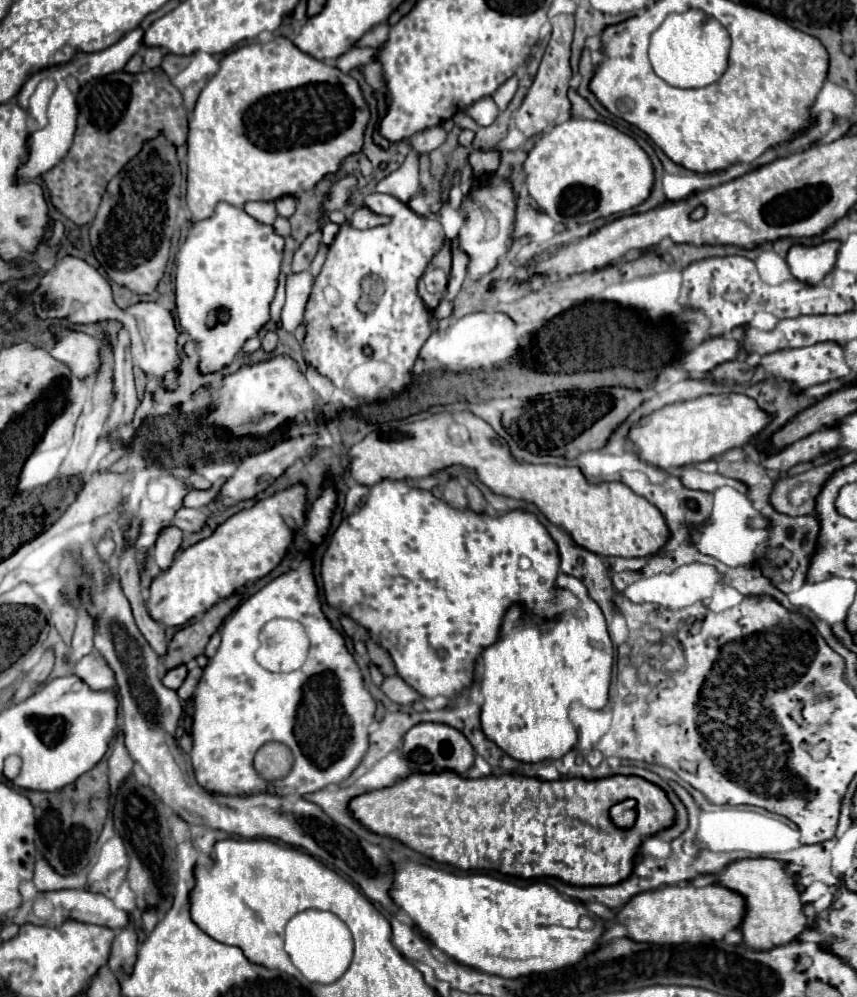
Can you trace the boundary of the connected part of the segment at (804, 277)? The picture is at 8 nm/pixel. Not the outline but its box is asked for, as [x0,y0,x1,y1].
[787,240,841,286]

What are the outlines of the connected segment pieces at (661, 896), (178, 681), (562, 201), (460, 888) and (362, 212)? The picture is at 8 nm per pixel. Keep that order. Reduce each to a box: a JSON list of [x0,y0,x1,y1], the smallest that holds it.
[[615,884,745,944],[163,666,187,690],[523,118,655,224],[391,862,605,978],[347,206,387,230]]

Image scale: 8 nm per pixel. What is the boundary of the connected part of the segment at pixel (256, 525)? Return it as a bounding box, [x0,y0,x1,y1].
[147,484,307,626]

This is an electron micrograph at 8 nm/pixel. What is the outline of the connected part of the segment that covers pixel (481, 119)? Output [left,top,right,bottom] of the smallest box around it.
[465,96,499,126]

